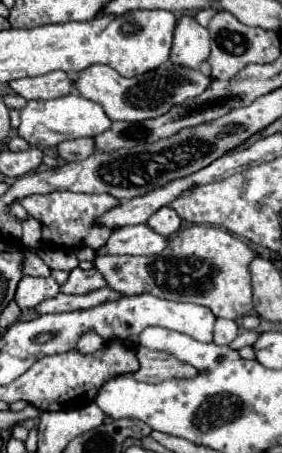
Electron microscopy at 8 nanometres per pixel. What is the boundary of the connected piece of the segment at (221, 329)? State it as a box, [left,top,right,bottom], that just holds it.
[214,319,238,345]

